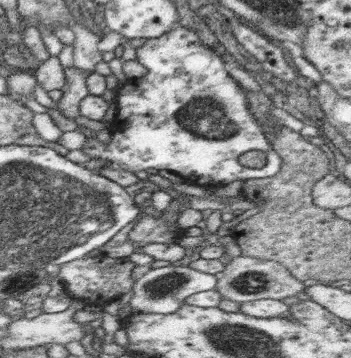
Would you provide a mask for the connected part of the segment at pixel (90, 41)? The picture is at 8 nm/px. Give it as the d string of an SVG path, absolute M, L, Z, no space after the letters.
M76 24L70 28L75 35L73 42L74 68L94 73L98 62L102 62L102 53L98 50L100 36L83 24Z

